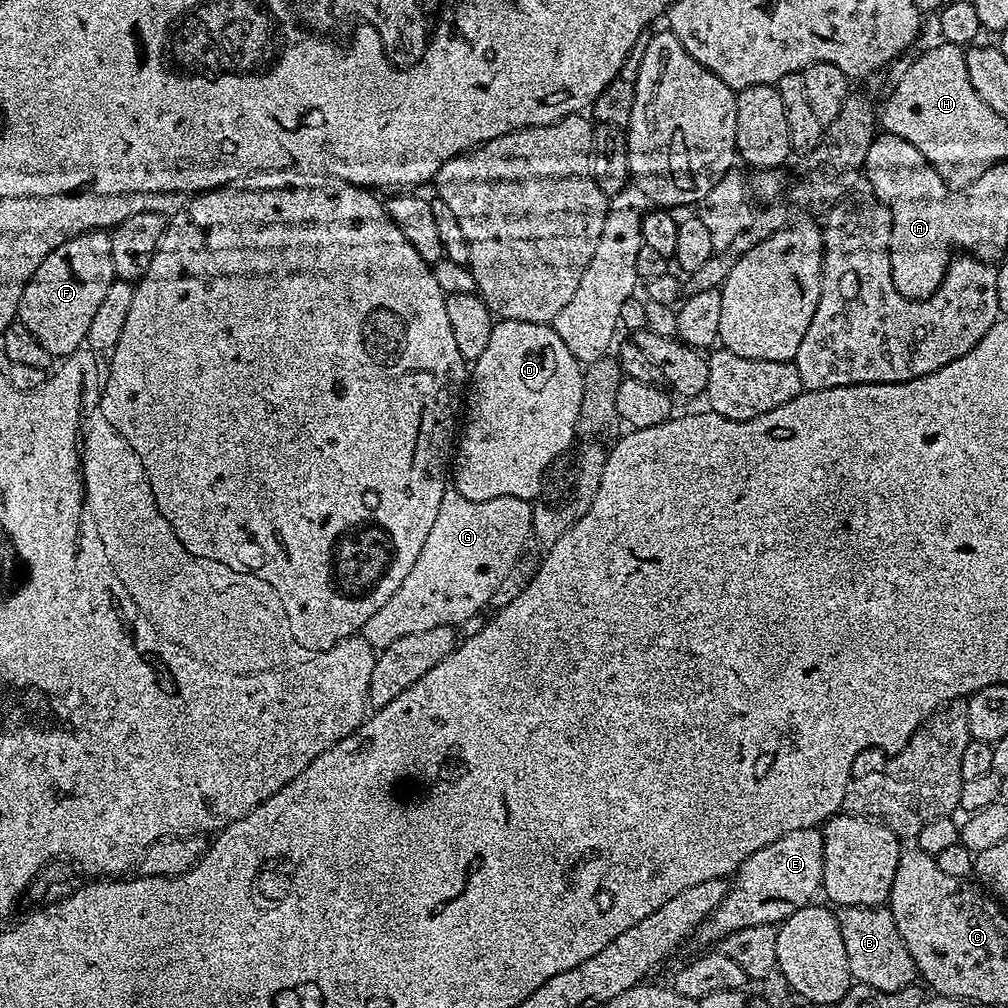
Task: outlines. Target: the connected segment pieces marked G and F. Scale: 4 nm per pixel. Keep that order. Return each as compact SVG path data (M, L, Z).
M446 490L442 494L442 502L438 505L438 515L434 518L434 527L426 538L426 546L422 546L422 554L414 561L414 566L406 578L402 578L402 586L394 590L390 602L364 623L362 639L373 648L379 650L390 646L398 638L406 634L419 632L435 633L436 628L448 628L451 624L464 624L472 620L480 611L489 607L490 598L505 580L506 574L521 563L524 547L530 543L532 530L533 505L522 498L499 496L482 502L474 502L470 498L462 498L455 490Z
M104 230L83 232L81 236L70 238L62 242L62 246L46 254L42 266L38 266L30 282L26 282L26 290L22 290L20 299L18 320L26 326L26 330L30 330L30 334L34 334L34 338L38 338L42 350L46 350L49 357L67 358L73 352L81 351L82 345L87 341L90 321L98 311L98 305L102 303L106 290L110 290L113 280L116 279L114 262L110 258L111 241L111 235Z

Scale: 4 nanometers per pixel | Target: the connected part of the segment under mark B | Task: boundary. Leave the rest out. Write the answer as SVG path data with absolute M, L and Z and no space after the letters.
M849 904L839 909L838 923L842 942L846 946L848 968L853 981L864 988L877 988L883 992L896 992L917 979L916 963L898 934L898 926L887 906L861 906Z

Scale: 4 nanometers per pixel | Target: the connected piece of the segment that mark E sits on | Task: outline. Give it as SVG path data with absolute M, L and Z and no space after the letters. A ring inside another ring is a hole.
M819 827L790 830L790 834L782 834L770 846L762 846L762 850L754 850L746 862L736 869L728 884L728 892L721 896L715 908L700 922L698 937L704 946L712 946L725 940L734 930L746 930L746 926L762 926L763 924L779 925L787 921L800 908L809 907L812 900L821 891L824 882L824 834Z

